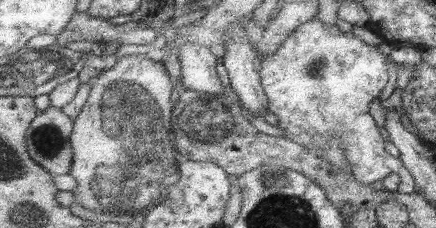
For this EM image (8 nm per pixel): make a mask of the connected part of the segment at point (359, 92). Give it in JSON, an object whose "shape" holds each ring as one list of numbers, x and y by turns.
{"shape":[[317,18,308,21,303,25,300,25,296,31,292,32,290,37,280,44,278,51,259,61,261,83,264,87,264,91,266,91,266,95,268,95,268,101,270,101,268,102,268,110,279,118,278,124,282,131,284,131,285,138,296,141,296,143,300,143,300,145,303,145,308,149,312,148,312,146,314,146,314,148,324,146,324,143,330,140,330,136,334,136,334,138,342,138,342,142,344,142,344,145,342,146,344,146,344,150,346,150,346,158,348,158,350,164,352,164,354,178,364,183,364,185,370,185,370,183,374,183,374,181,382,181,382,179,388,177,390,173,397,173,400,177,400,184,398,185,397,191,400,193,415,193,415,177,403,164,400,157,393,157,388,151,386,151,386,149,384,149,386,143,384,143,384,137,382,137,382,133,380,133,380,127,378,127,378,123,374,121,374,117,370,115,370,103,372,103,374,99,378,100,378,97,382,95,382,91,384,91,386,85,388,85,388,65,390,62,386,61,387,55,380,53,380,51,378,51,378,46,370,47,370,45,368,45,366,41,362,41,360,37,356,37,356,35,353,35,352,33,344,33,344,31,342,31,342,26,343,25,340,25,339,22,330,25,330,23,324,23,324,21,320,21,320,19]]}

